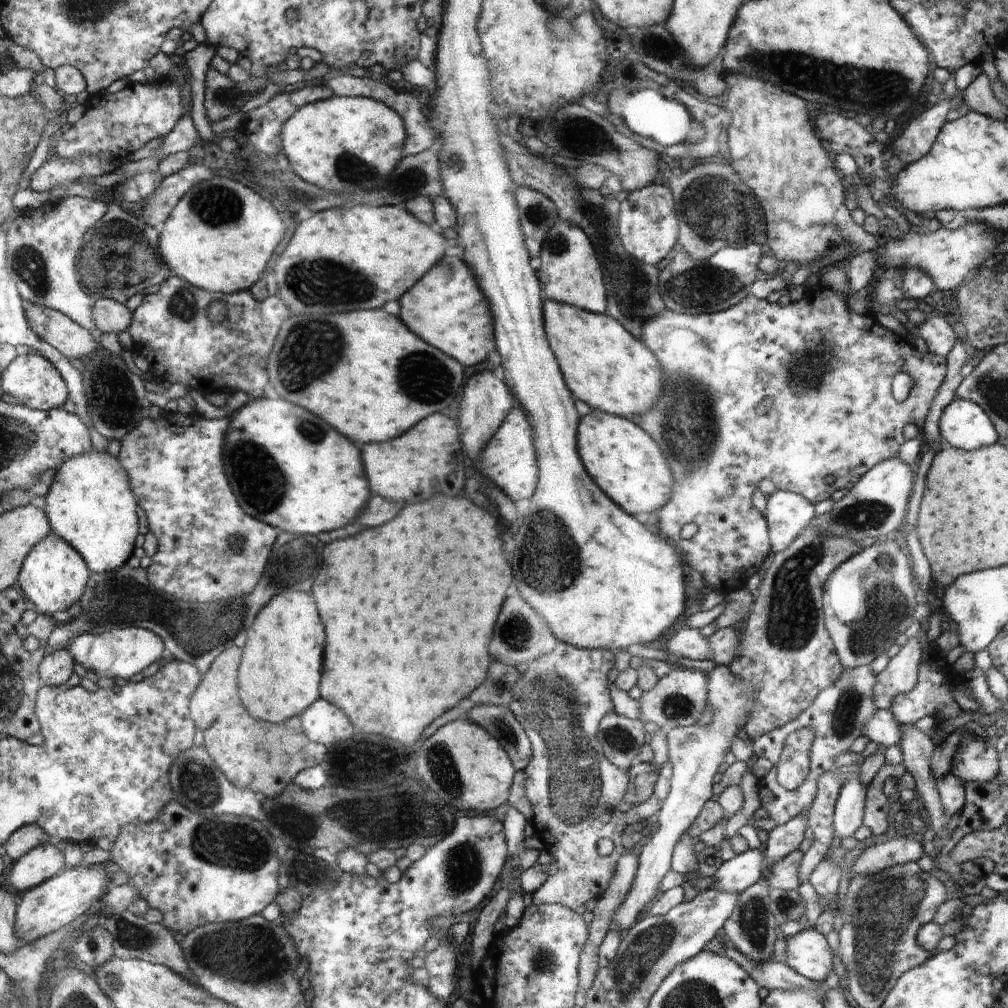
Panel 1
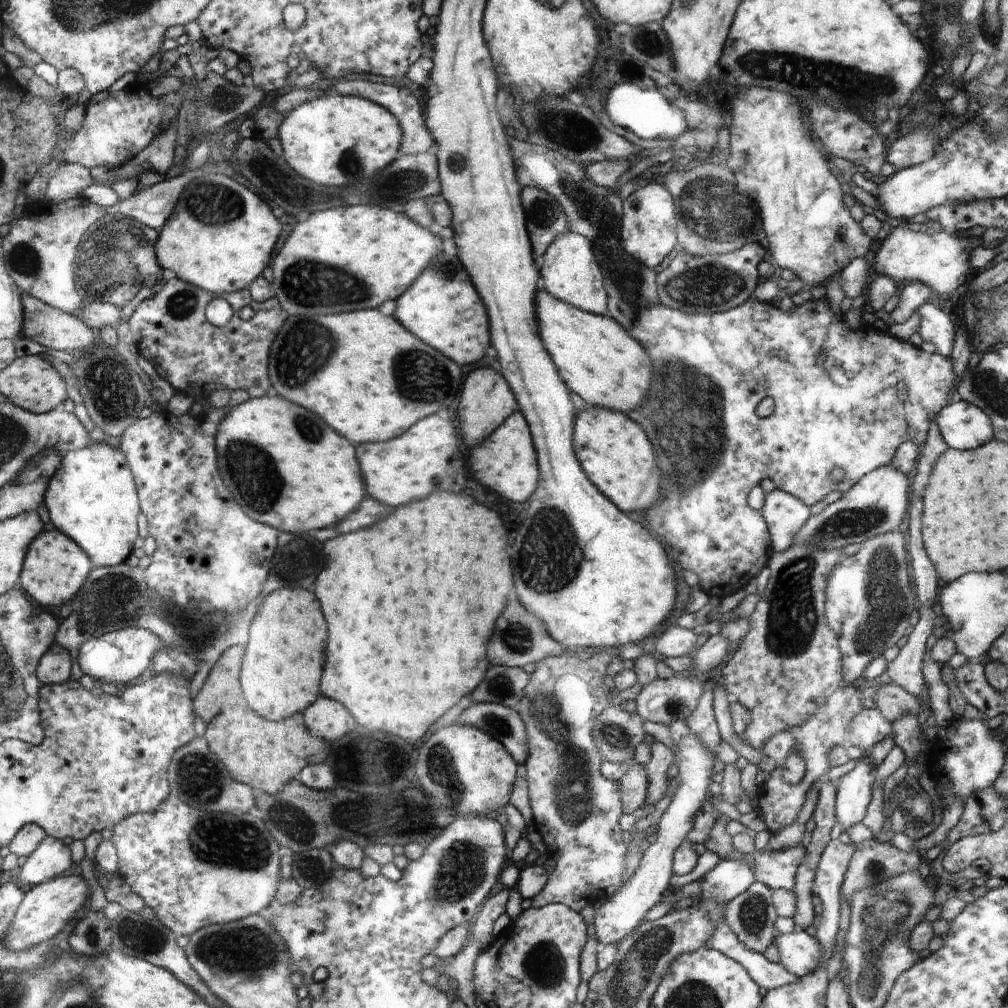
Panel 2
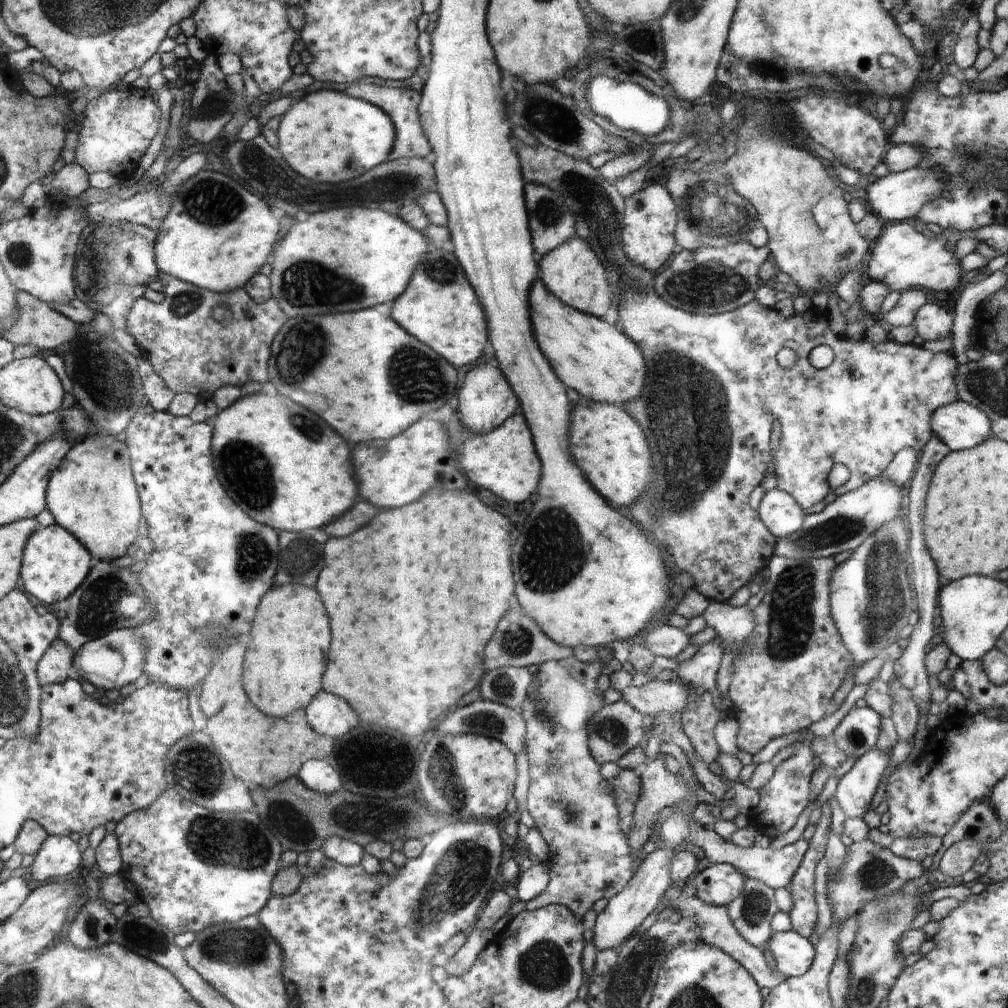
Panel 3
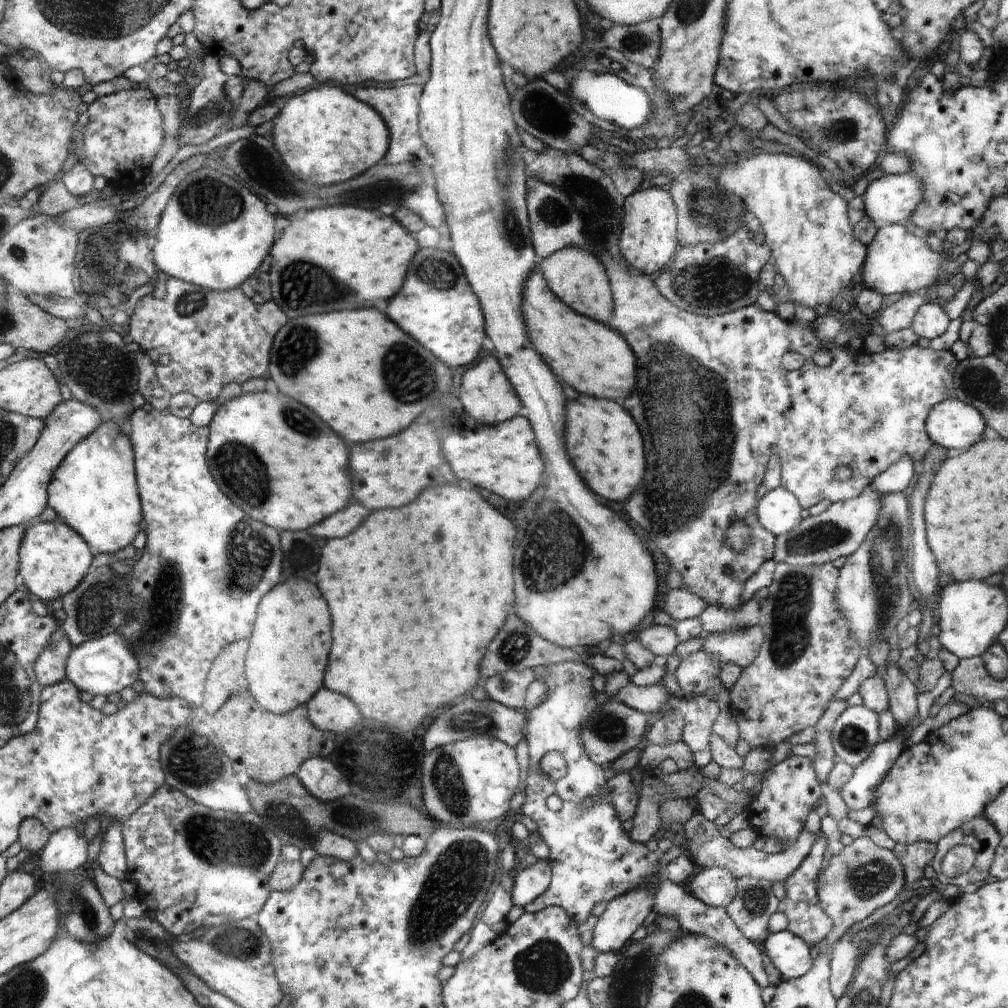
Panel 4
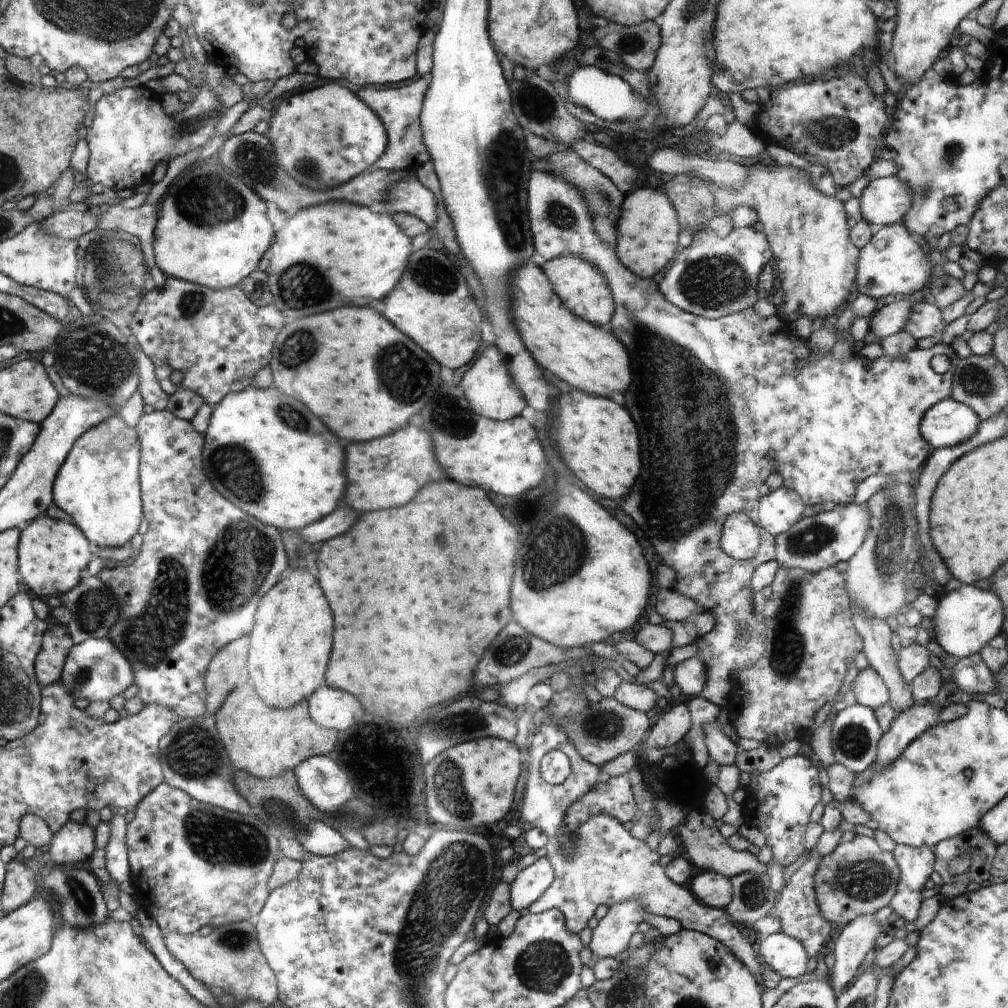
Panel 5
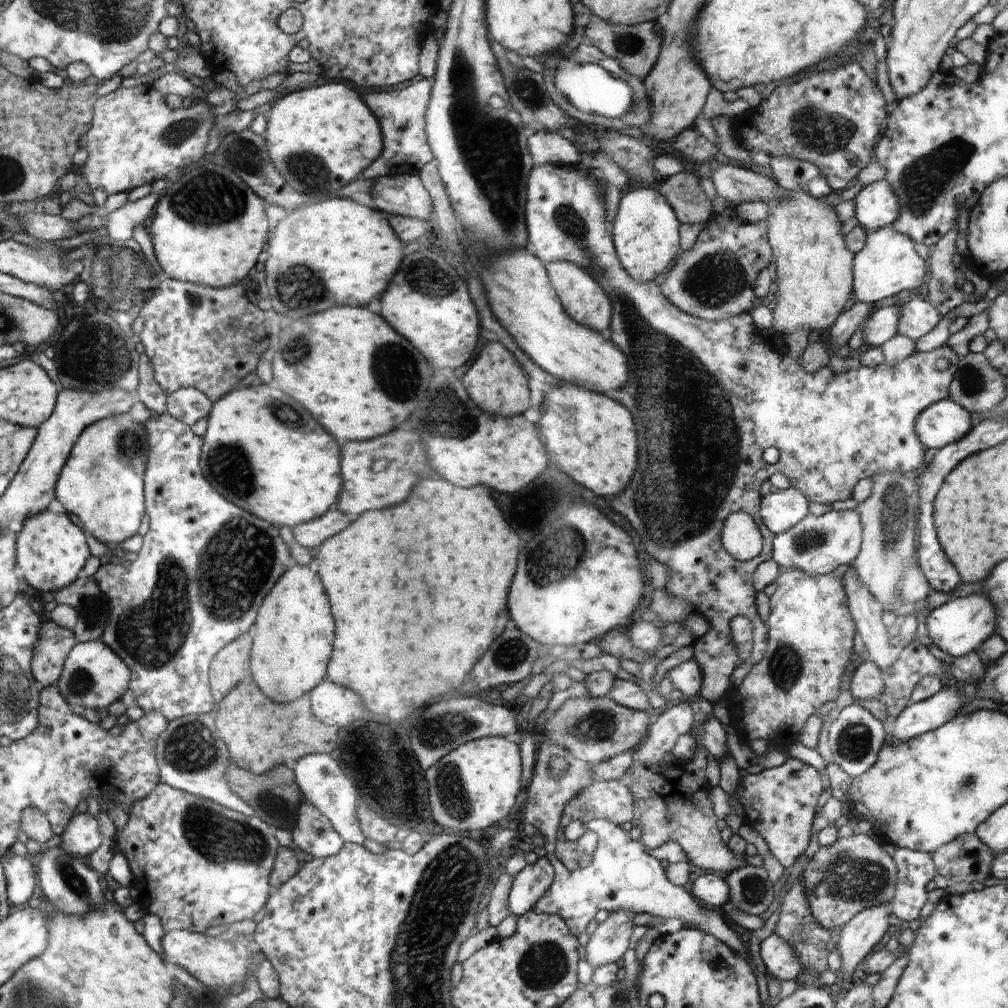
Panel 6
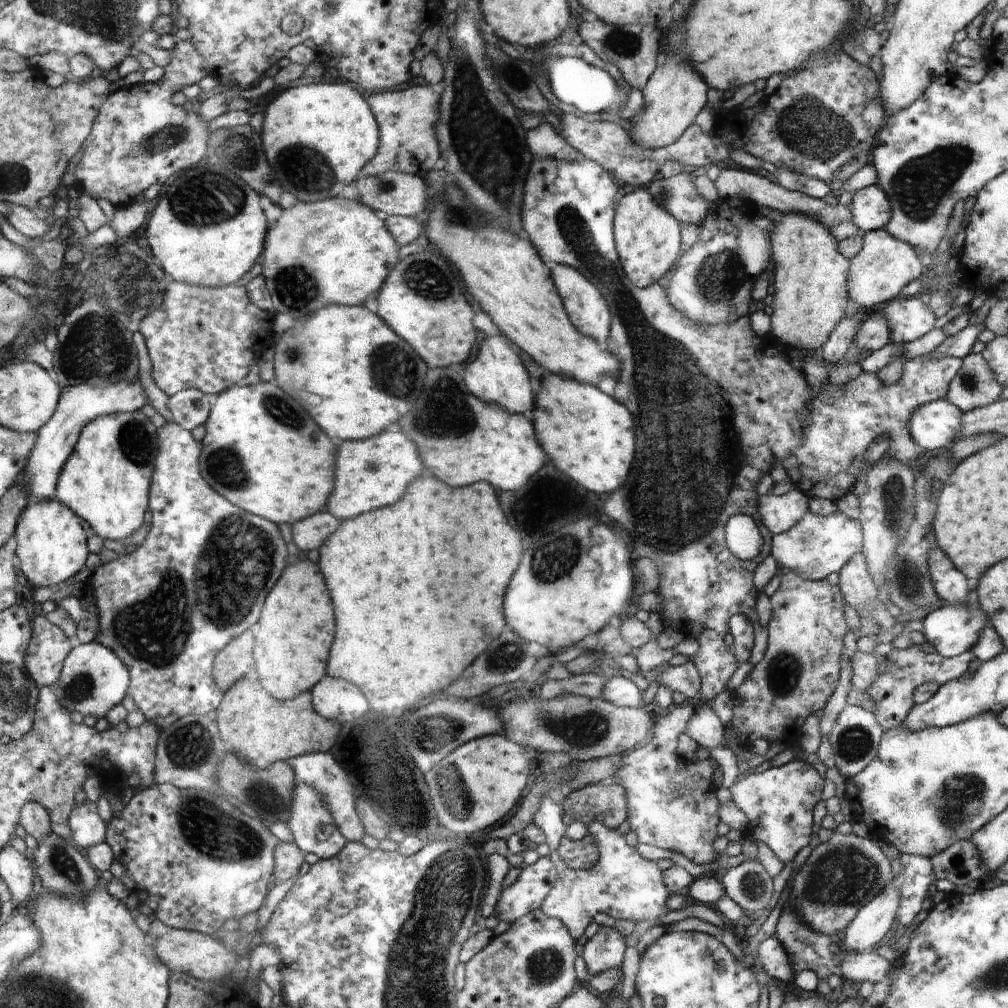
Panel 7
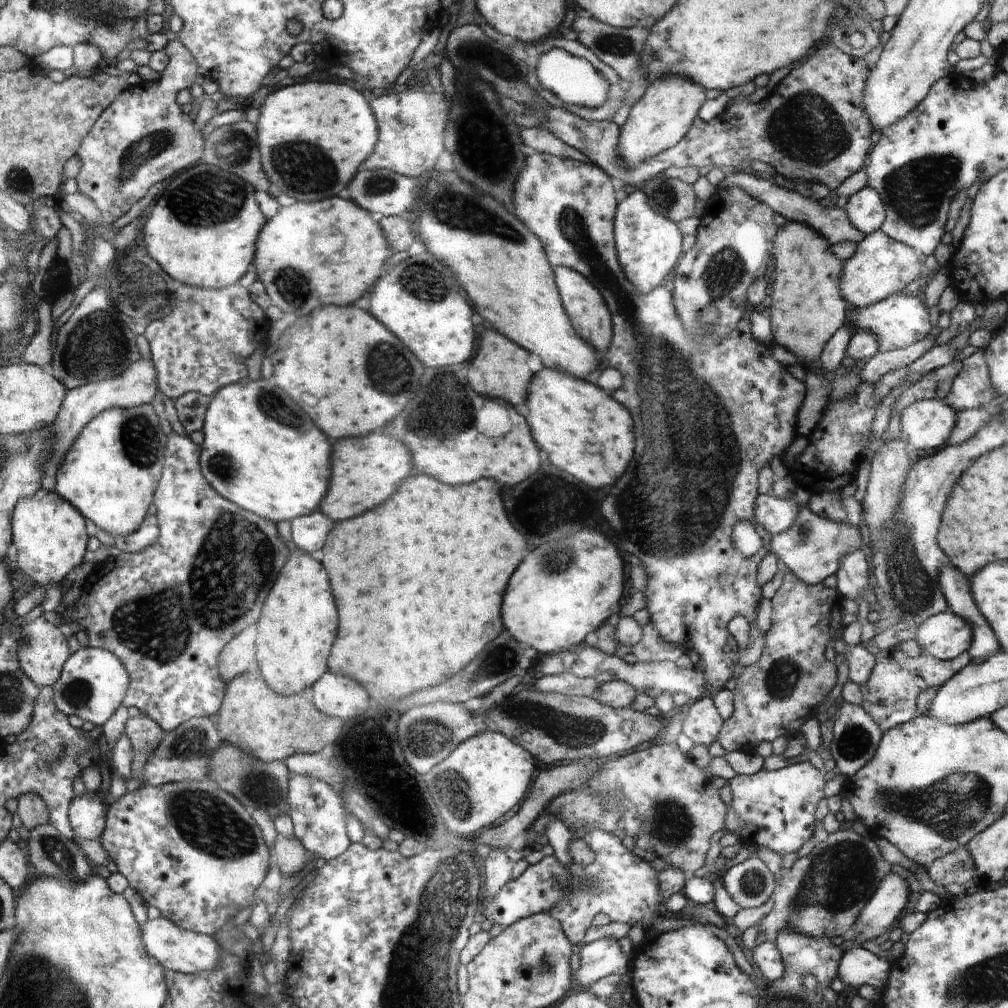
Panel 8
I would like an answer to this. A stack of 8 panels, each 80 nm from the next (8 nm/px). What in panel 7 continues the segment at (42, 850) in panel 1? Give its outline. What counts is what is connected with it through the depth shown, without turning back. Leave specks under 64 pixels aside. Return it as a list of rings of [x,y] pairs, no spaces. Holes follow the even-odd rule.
[[[86,800],[75,804],[70,812],[70,842],[85,848],[105,840],[106,824],[97,814],[96,804]]]

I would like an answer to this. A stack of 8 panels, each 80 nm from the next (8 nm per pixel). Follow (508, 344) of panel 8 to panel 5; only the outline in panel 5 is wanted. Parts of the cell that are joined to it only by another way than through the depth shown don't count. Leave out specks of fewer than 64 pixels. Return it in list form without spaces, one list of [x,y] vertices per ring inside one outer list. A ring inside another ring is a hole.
[[[496,345],[489,346],[483,351],[480,358],[464,374],[458,386],[463,390],[473,412],[492,420],[503,421],[517,417],[528,404],[524,392],[521,391],[516,380],[513,379],[512,372],[509,371],[508,356],[504,356],[504,352]]]

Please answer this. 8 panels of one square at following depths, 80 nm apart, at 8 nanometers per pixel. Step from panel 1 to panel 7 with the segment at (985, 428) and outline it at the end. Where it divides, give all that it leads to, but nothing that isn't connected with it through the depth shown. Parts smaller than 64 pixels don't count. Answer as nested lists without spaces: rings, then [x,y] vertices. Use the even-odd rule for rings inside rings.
[[[945,398],[920,405],[910,418],[911,438],[921,450],[942,450],[959,435],[962,412]]]

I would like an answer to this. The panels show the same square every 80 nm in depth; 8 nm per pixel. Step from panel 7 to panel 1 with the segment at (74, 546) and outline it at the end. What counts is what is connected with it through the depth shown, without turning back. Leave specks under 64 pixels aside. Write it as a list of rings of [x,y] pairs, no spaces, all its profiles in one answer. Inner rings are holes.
[[[51,532],[46,540],[36,543],[34,550],[26,558],[19,582],[28,600],[33,602],[34,610],[45,615],[52,615],[56,610],[68,610],[70,604],[78,602],[86,591],[88,568],[82,556],[60,536]]]

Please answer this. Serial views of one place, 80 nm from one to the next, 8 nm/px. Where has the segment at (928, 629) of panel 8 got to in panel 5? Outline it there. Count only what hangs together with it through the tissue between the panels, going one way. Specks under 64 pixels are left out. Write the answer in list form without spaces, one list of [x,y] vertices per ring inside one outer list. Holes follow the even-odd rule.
[[[962,584],[937,602],[933,617],[926,623],[934,629],[933,639],[957,660],[979,653],[994,637],[1001,636],[1003,622],[1003,604],[992,590]]]

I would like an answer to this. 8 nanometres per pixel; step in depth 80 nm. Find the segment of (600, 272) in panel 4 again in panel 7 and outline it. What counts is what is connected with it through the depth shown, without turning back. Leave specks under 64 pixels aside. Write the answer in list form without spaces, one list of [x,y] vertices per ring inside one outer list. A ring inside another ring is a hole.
[[[565,264],[550,266],[551,276],[556,276],[556,288],[560,288],[560,296],[564,296],[563,304],[568,304],[568,312],[572,312],[571,323],[575,325],[581,333],[592,336],[594,340],[600,340],[599,344],[606,344],[608,332],[611,328],[610,304],[603,296],[603,293],[596,288],[579,271]]]

